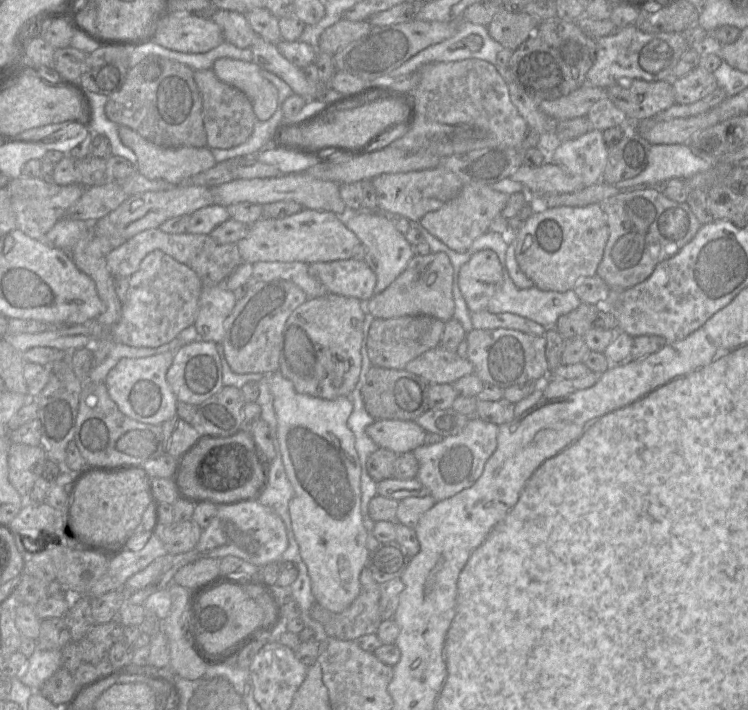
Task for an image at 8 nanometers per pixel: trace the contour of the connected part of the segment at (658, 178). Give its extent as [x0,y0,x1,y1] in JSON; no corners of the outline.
[614,144,716,189]

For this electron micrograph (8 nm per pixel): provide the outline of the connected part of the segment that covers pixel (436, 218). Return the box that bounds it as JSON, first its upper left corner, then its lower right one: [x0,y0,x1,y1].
[419,184,509,253]

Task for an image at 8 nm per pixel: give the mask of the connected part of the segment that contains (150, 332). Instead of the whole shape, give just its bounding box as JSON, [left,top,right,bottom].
[111,250,203,347]

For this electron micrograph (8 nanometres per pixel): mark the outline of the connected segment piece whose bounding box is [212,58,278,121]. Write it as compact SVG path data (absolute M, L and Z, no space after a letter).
M219 58L212 67L219 80L242 91L250 100L259 121L272 117L277 109L278 91L261 75L261 68L254 62Z

